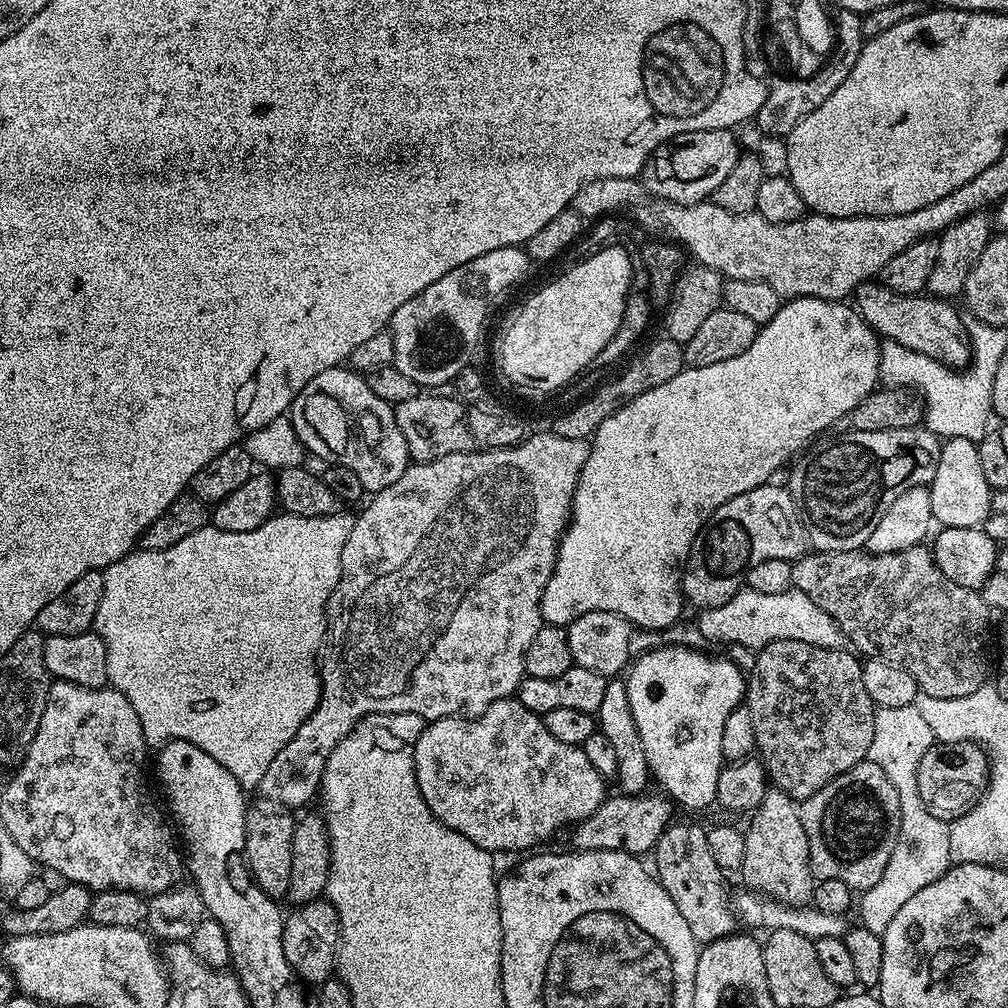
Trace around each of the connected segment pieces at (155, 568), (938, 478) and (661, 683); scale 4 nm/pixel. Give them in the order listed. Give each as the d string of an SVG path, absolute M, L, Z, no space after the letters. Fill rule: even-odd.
M276 514L271 520L258 526L258 530L249 532L223 532L220 528L209 526L194 530L194 534L182 538L182 542L174 542L174 546L166 550L133 550L109 568L103 569L102 602L98 602L94 630L106 646L108 684L122 693L130 706L134 706L134 714L138 714L138 722L146 738L152 739L153 736L159 742L190 742L198 750L204 750L210 758L214 758L214 762L222 762L222 766L226 766L226 770L230 770L230 774L234 774L234 778L239 780L241 788L251 790L259 785L262 774L266 774L266 766L274 762L274 754L278 754L278 750L282 750L282 746L286 746L286 742L290 742L294 734L298 734L298 730L320 701L318 653L326 640L328 599L336 589L336 583L340 581L340 555L352 529L352 522L351 515L302 517Z
M948 438L941 443L938 466L928 488L933 521L940 528L979 528L992 512L994 489L982 474L982 458L977 441Z
M656 648L638 656L626 683L649 773L679 807L713 807L718 774L725 763L722 726L745 699L745 673L729 658L707 656L696 648Z

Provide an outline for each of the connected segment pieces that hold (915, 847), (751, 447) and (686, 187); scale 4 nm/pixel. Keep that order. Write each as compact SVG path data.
M915 706L911 708L877 708L874 718L874 742L870 742L867 759L873 760L882 770L886 770L886 778L894 782L894 790L898 790L898 806L900 807L900 837L896 840L894 854L890 854L890 862L886 862L886 870L882 870L882 878L874 882L874 886L863 889L860 900L859 923L874 934L883 937L886 926L918 890L930 886L930 882L938 882L938 878L948 876L952 859L950 858L949 821L934 818L930 810L922 802L922 794L918 794L918 766L934 743L930 726L922 719L922 714Z
M813 296L789 299L781 303L778 314L774 314L774 318L770 318L770 322L757 331L754 342L750 342L750 346L742 350L738 358L726 358L726 362L714 362L714 366L686 366L674 374L670 382L662 382L662 386L654 386L638 394L638 398L623 404L617 412L610 414L610 418L606 418L606 422L602 422L602 426L598 426L596 435L591 437L588 457L582 466L576 493L572 496L570 519L556 549L556 565L540 599L540 614L547 623L567 626L582 614L613 612L637 629L668 628L679 618L684 563L688 561L688 551L692 549L704 521L714 514L714 510L718 510L718 506L730 502L730 498L769 483L775 477L772 475L784 463L787 465L797 453L807 449L817 437L824 434L819 432L826 431L839 420L843 421L854 410L854 406L858 406L858 402L862 402L862 398L866 398L877 387L881 341L855 307L848 305L847 308L846 305L838 300L823 300Z
M731 128L718 130L702 130L701 132L684 132L674 139L660 144L654 149L651 156L640 171L639 179L644 188L652 196L661 196L663 200L673 200L676 204L698 204L707 201L712 193L716 192L727 176L734 170L742 155L740 144L736 141L737 133Z

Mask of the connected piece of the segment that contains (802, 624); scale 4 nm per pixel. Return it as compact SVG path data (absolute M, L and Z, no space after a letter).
M741 590L717 608L705 608L699 613L696 624L700 627L700 632L708 640L717 640L724 645L740 644L753 650L766 647L775 640L797 640L798 642L810 642L814 646L823 648L843 648L849 647L848 636L806 594L795 590L789 590L782 594L758 594L751 590Z

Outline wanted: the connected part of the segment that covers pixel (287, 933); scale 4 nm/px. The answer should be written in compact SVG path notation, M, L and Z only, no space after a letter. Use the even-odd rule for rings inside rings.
M321 898L299 905L292 913L289 911L284 918L282 950L293 973L305 985L319 986L333 979L340 950L340 919L336 907L327 898Z

